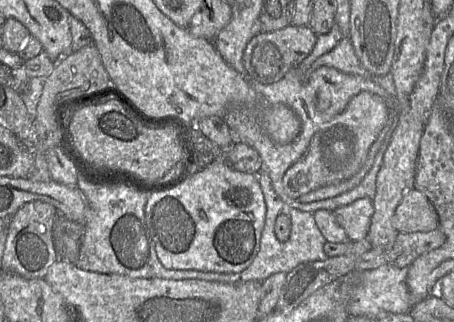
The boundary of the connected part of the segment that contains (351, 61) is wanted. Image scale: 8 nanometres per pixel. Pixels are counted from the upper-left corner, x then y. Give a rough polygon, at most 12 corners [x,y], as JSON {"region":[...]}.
{"region":[[343,37],[308,71],[322,66],[343,73],[367,75],[350,37]]}

